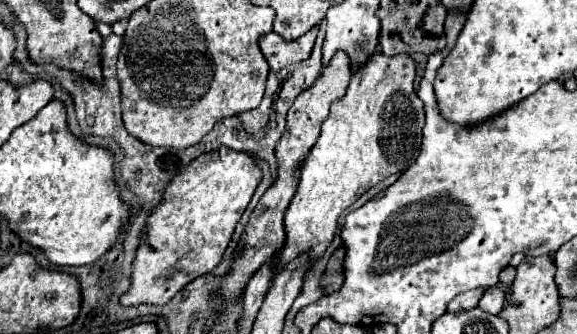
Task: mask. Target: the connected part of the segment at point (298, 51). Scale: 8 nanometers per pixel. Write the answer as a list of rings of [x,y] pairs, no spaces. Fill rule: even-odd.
[[[313,27],[313,29],[309,29],[303,37],[295,39],[295,41],[287,41],[287,39],[279,37],[279,35],[273,33],[273,31],[267,33],[267,35],[263,37],[263,41],[261,41],[259,47],[261,47],[265,59],[269,61],[271,71],[283,69],[283,67],[289,65],[289,63],[305,61],[305,59],[311,55],[311,49],[313,49],[317,31],[319,31],[319,27]]]

